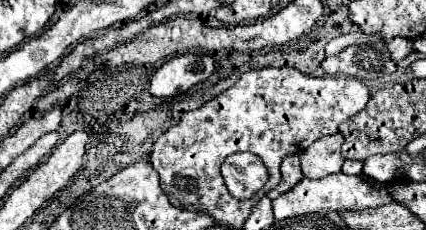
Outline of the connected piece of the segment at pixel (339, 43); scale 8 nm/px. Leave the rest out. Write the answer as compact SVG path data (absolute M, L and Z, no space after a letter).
M347 33L347 35L341 35L341 37L335 37L327 43L325 47L325 55L333 57L337 53L341 53L347 45L353 45L353 43L363 43L363 41L381 41L381 35L365 35L365 33Z

